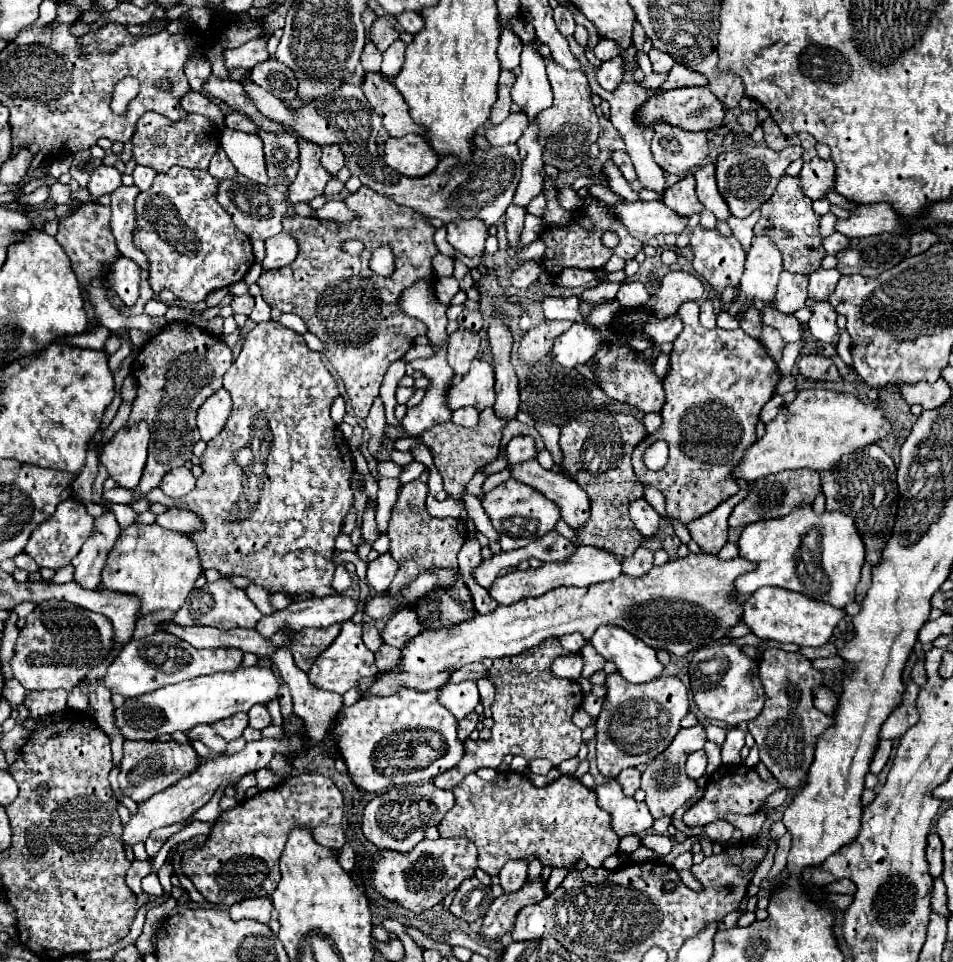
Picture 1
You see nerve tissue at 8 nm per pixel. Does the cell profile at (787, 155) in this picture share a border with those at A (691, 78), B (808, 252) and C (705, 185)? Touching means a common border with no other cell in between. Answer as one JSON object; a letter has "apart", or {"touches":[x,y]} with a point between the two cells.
{"A":"apart","B":{"touches":[774,190]},"C":{"touches":[720,192]}}

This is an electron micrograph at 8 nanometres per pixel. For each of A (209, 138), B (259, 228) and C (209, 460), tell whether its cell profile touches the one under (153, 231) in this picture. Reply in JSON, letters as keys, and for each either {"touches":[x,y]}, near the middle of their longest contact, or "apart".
{"A":{"touches":[184,167]},"B":{"touches":[229,213]},"C":"apart"}

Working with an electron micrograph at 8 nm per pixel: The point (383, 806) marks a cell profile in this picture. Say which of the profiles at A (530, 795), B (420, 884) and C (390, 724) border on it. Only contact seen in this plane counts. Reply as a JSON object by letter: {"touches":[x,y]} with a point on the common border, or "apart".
{"A":{"touches":[449,809]},"B":{"touches":[401,851]},"C":{"touches":[409,784]}}

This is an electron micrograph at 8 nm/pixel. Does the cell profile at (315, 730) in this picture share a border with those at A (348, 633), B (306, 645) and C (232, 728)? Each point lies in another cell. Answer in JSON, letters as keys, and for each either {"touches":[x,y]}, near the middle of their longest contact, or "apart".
{"A":{"touches":[321,688]},"B":{"touches":[295,663]},"C":"apart"}

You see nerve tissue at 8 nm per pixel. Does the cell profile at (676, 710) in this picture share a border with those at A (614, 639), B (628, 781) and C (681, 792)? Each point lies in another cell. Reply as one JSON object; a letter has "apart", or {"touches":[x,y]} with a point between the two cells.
{"A":{"touches":[634,682]},"B":{"touches":[623,769]},"C":{"touches":[666,748]}}

